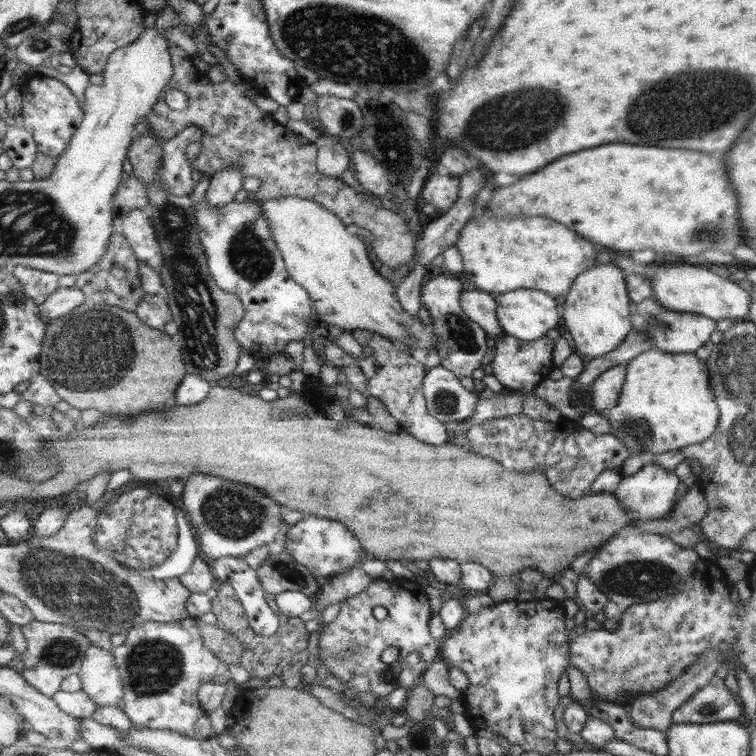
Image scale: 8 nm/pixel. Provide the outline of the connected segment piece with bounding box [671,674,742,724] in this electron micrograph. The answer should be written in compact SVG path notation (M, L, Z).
M719 674L705 686L696 690L671 713L671 723L709 724L736 720L742 705L729 692Z

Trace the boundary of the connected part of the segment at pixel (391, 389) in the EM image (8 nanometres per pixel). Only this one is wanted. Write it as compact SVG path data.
M356 329L353 331L353 335L359 343L363 346L370 346L374 352L376 374L367 382L367 395L375 395L380 398L404 431L421 442L437 444L437 446L450 442L450 433L445 428L445 422L429 412L423 390L424 378L428 370L426 370L421 356L408 353L378 333Z

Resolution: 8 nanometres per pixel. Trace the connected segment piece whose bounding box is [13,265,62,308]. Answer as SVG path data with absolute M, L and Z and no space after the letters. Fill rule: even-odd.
M17 265L13 269L14 275L23 283L26 294L40 308L60 288L60 274L23 265Z

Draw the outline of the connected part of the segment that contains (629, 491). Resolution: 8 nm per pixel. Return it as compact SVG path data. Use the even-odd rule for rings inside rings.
M647 461L639 472L623 476L615 493L621 505L627 505L644 520L668 516L673 507L673 494L679 485L681 482L674 471Z

